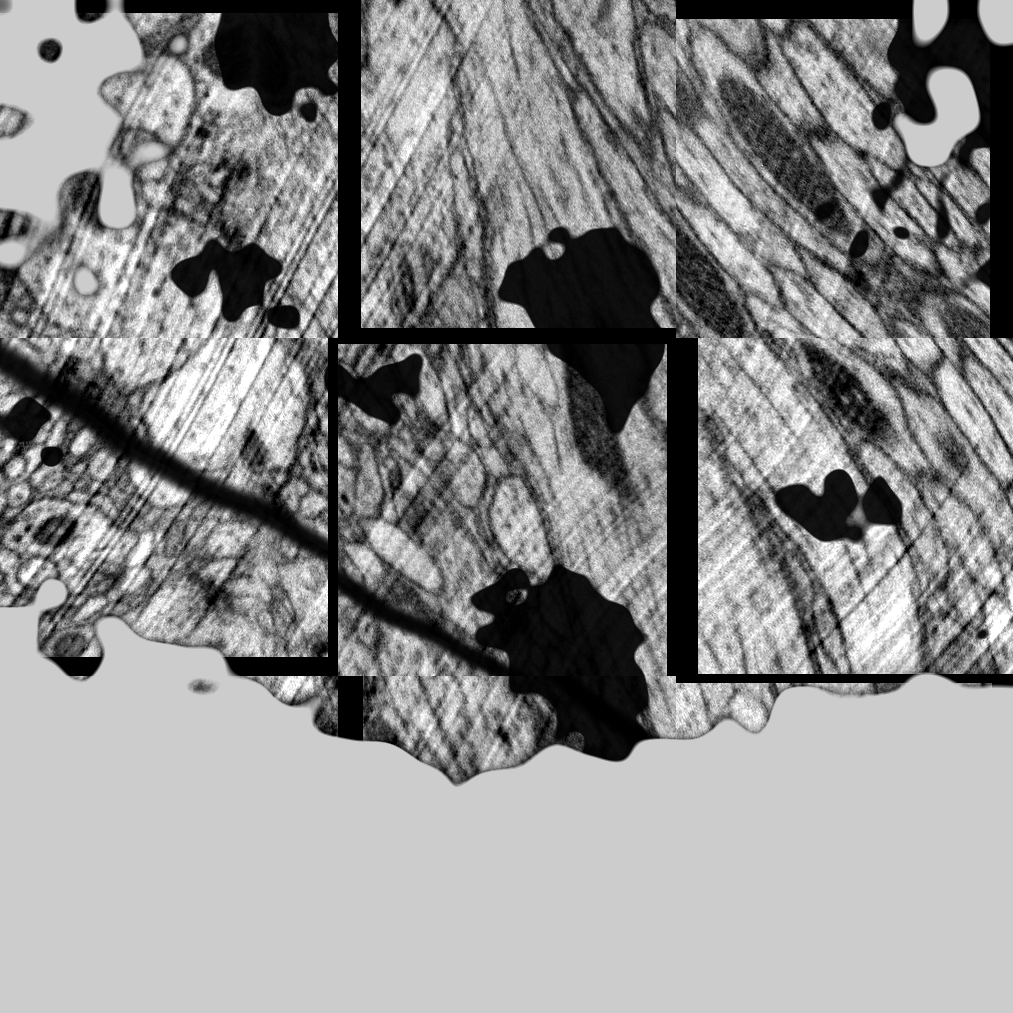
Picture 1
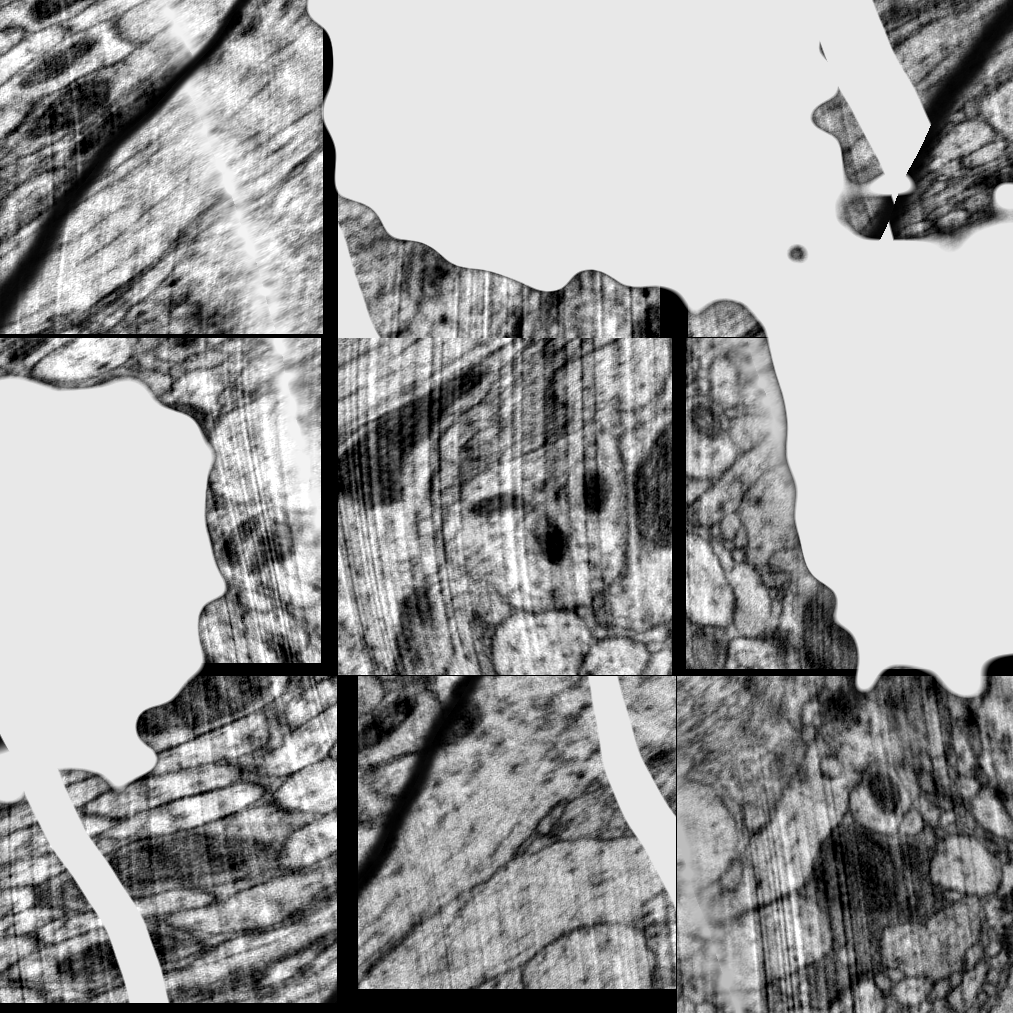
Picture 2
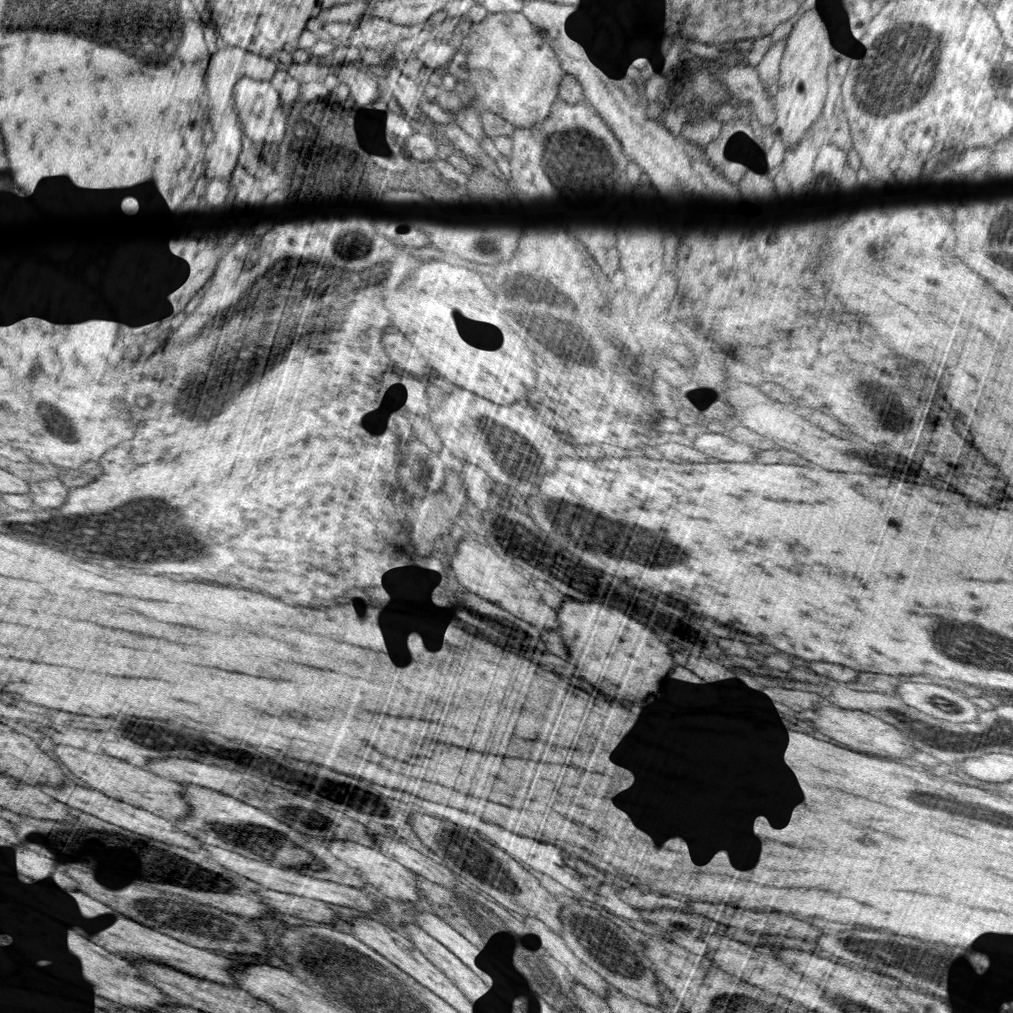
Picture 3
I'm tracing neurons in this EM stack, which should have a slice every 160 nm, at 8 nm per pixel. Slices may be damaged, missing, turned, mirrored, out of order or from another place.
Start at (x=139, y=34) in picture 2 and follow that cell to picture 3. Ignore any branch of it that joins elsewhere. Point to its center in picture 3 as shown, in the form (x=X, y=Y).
(x=135, y=788)

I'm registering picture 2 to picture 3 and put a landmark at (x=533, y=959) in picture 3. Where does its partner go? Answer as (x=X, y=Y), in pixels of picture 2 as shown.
(x=169, y=873)

